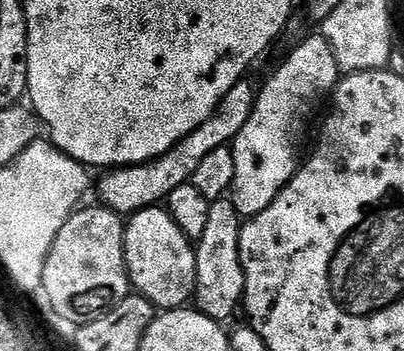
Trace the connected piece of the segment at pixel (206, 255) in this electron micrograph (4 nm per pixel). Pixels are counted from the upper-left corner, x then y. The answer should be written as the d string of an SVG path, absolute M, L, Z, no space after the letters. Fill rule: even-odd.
M230 197L211 203L208 224L195 242L197 280L195 281L194 307L218 323L224 323L238 311L244 292L244 268L240 260L240 232L243 219Z

